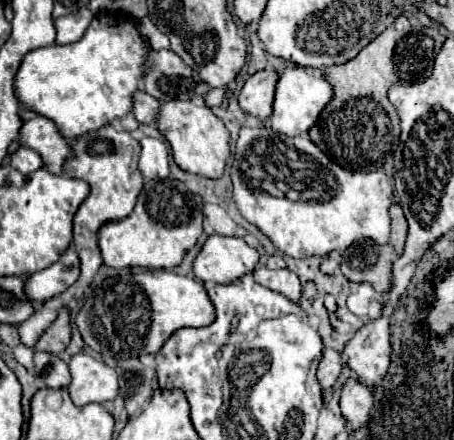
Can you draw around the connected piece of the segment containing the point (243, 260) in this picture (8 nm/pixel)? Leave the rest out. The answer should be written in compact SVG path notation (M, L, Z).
M209 235L203 243L199 255L193 261L193 273L199 281L213 281L213 283L233 283L241 275L251 273L259 263L259 253L251 249L241 237L225 237L225 235Z

